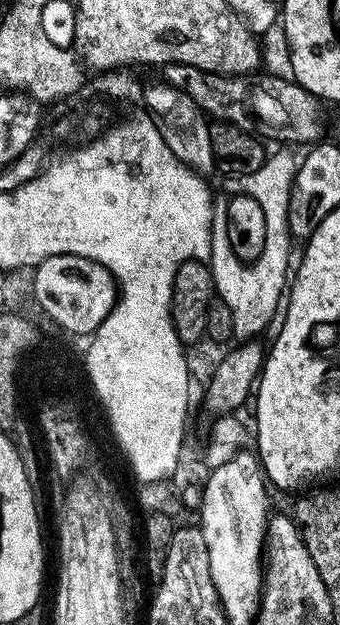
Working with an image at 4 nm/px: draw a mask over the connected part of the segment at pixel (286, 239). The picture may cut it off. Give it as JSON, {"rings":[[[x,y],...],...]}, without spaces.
{"rings":[[[279,149],[274,153],[268,154],[267,159],[261,165],[261,169],[256,169],[254,173],[238,176],[238,190],[242,194],[253,197],[265,209],[265,249],[261,249],[261,257],[257,257],[252,263],[245,263],[243,260],[233,253],[233,249],[227,240],[227,216],[223,213],[216,213],[211,218],[211,257],[209,266],[211,276],[215,282],[215,295],[223,299],[233,315],[234,336],[241,341],[249,341],[259,337],[259,334],[270,325],[274,324],[277,319],[277,312],[280,310],[281,304],[285,299],[285,288],[289,283],[289,267],[287,271],[287,262],[291,259],[291,243],[293,244],[293,236],[287,229],[287,202],[291,196],[293,189],[293,181],[295,180],[295,172],[297,170],[297,159],[290,155],[290,150]]]}

